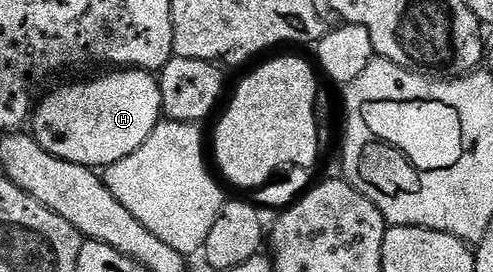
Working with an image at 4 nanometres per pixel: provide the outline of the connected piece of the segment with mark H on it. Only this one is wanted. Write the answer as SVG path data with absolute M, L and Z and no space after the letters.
M121 68L105 73L108 73L105 77L96 77L93 81L76 81L73 85L54 90L41 101L39 98L30 117L30 133L43 149L50 151L50 155L100 171L126 159L126 155L134 155L134 151L138 151L138 147L150 139L164 112L159 80L146 69Z

